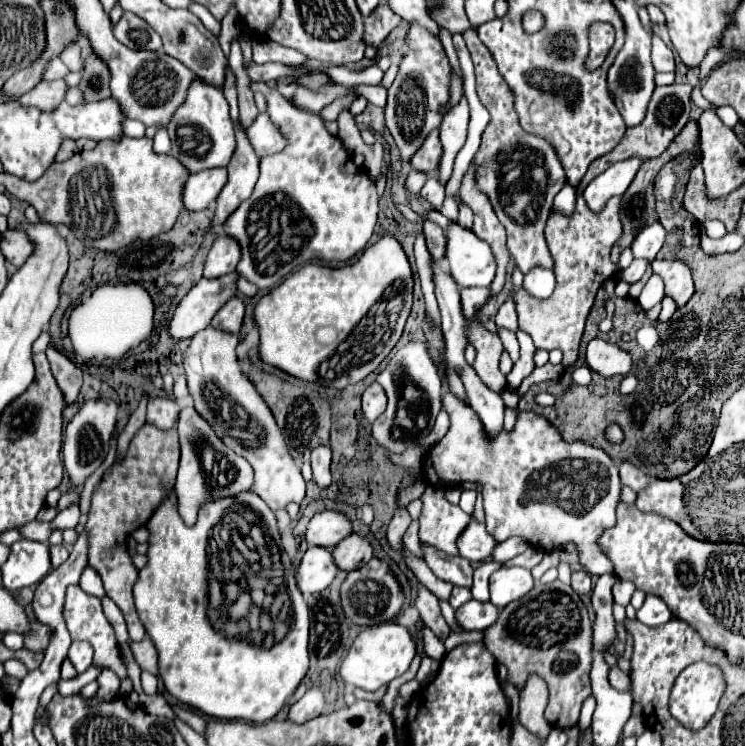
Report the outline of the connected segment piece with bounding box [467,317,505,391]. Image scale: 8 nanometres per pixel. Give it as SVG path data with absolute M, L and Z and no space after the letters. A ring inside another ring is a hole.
M477 317L469 319L467 331L471 337L471 345L476 350L473 368L477 369L477 374L483 379L483 383L489 385L489 389L501 391L505 381L503 381L503 373L499 371L499 357L501 357L504 347L499 335L481 327Z

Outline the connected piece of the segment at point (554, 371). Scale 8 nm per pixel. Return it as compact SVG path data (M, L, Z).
M547 363L547 365L543 365L543 367L537 367L527 379L523 379L523 383L519 385L519 393L523 395L523 393L525 393L531 385L535 385L535 383L559 379L561 373L563 373L563 367L561 367L561 365L551 365L551 363Z

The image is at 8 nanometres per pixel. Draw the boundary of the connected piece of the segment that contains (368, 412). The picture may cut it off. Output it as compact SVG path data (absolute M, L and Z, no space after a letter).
M373 383L365 389L363 393L363 413L367 417L367 421L375 421L387 407L387 395L385 389L379 383Z

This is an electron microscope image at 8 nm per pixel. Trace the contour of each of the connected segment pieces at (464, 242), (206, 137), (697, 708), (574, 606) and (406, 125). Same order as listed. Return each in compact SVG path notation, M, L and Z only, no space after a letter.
M457 223L447 231L447 261L459 287L489 287L497 273L489 243Z
M201 79L193 81L187 89L187 97L183 105L177 107L171 121L167 123L167 133L171 139L171 155L179 159L191 173L211 169L211 167L227 167L231 153L235 151L235 135L229 119L229 103L223 93Z
M699 661L699 663L701 665L689 665L685 667L685 671L681 671L669 699L671 715L689 729L701 729L703 725L707 725L707 721L717 711L717 703L721 695L725 693L725 679L723 679L721 667L705 663L705 661Z
M559 579L547 585L535 585L527 597L513 601L501 609L499 619L485 631L485 647L509 671L507 679L521 687L529 673L543 673L551 689L545 719L561 729L571 727L579 719L585 697L591 695L591 621L579 595Z
M411 23L407 39L409 53L401 61L399 73L393 85L389 87L389 99L385 105L385 125L399 147L401 161L405 163L411 161L411 157L423 145L429 131L441 125L445 103L449 99L449 75L451 75L449 59L443 51L441 41L435 35Z

